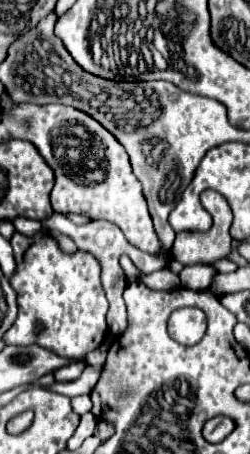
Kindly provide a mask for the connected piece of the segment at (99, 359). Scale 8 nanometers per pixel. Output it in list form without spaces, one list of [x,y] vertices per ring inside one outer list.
[[[101,345],[99,349],[87,353],[87,355],[85,355],[85,361],[87,361],[87,365],[101,365],[101,367],[103,367],[105,355],[107,355],[107,345]]]

